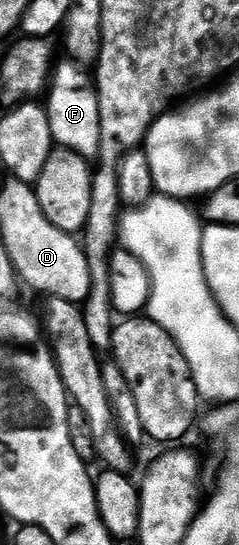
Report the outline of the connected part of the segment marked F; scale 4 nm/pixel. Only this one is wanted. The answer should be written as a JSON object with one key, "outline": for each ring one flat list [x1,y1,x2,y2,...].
{"outline":[[72,62,67,63,61,68,59,65,46,92,46,109,50,130,53,132,53,141,59,147,74,150,85,160,92,162,100,152,100,143,105,143,106,140,100,125,100,107,96,97,96,85,93,77,83,67]]}

